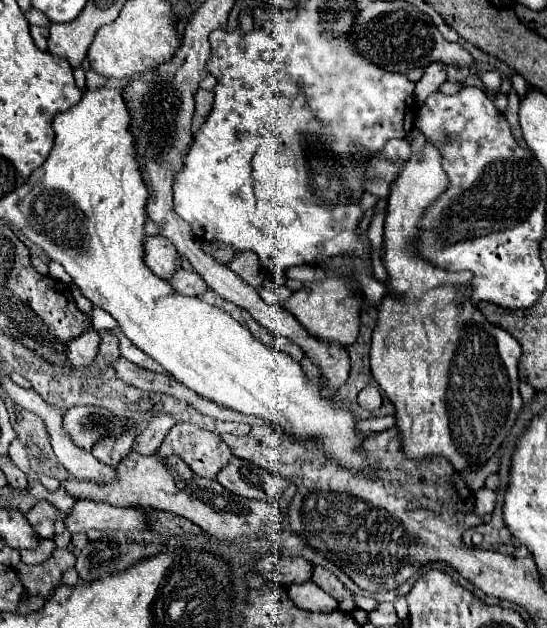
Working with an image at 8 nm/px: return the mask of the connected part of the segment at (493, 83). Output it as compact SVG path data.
M486 71L480 75L480 79L490 95L496 95L500 91L500 75L496 71Z

